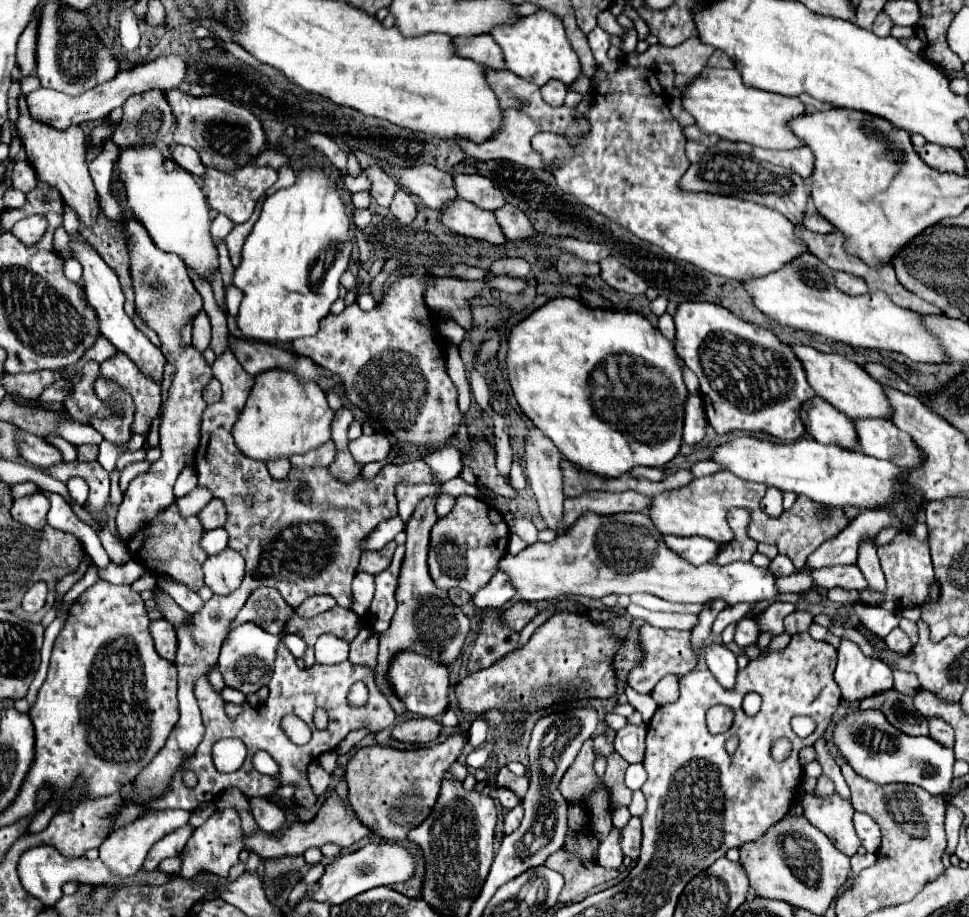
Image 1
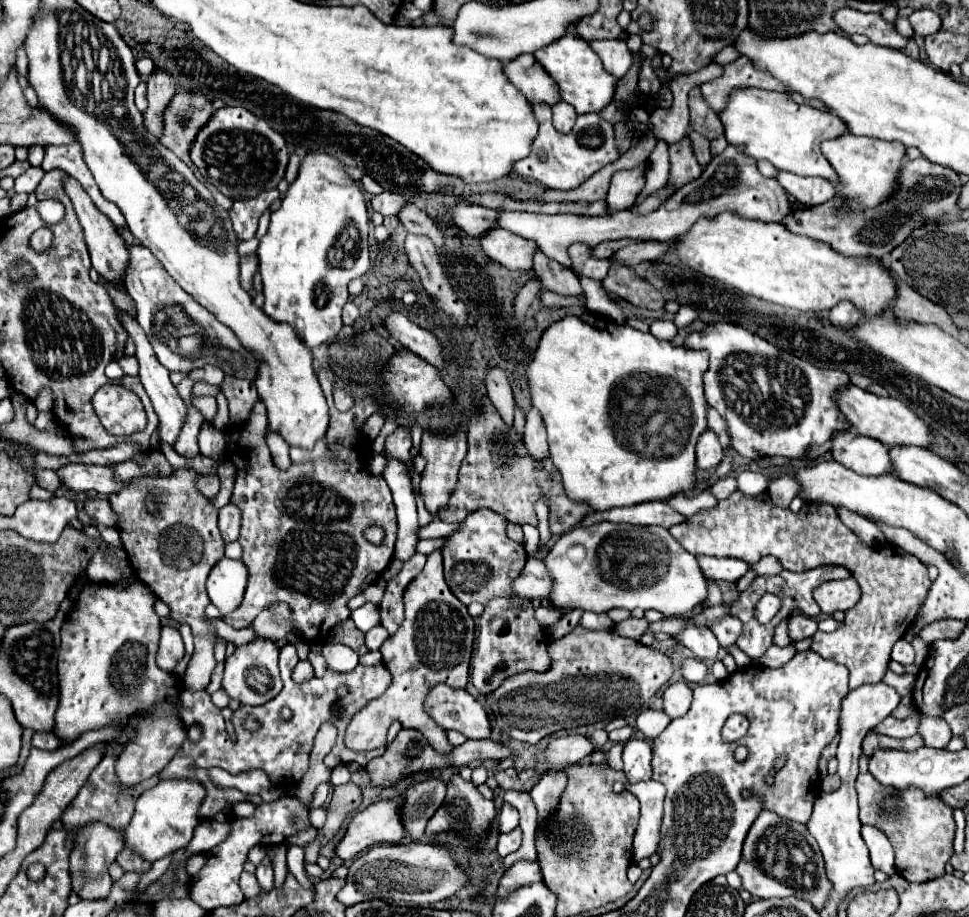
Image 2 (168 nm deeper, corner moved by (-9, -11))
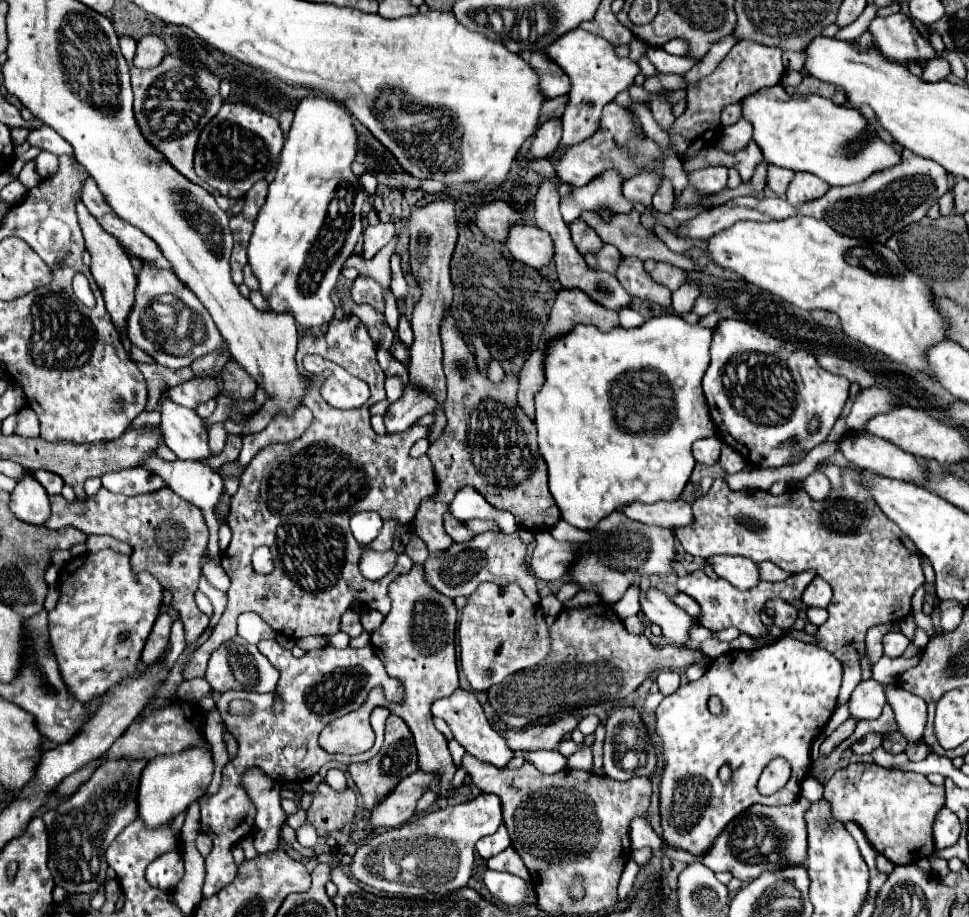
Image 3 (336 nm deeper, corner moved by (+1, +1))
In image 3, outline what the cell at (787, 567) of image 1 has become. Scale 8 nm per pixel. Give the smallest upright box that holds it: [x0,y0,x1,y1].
[802,577,832,607]

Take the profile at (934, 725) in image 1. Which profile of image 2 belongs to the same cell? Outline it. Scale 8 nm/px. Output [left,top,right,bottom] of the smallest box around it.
[918,715,952,749]

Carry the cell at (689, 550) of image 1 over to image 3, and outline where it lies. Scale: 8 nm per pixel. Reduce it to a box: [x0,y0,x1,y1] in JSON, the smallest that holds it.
[708,557,760,589]

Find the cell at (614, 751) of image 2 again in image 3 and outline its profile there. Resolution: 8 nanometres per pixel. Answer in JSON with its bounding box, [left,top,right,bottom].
[592,723,604,769]

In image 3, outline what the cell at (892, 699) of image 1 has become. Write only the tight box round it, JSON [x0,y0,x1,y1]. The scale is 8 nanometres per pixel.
[850,733,882,755]

